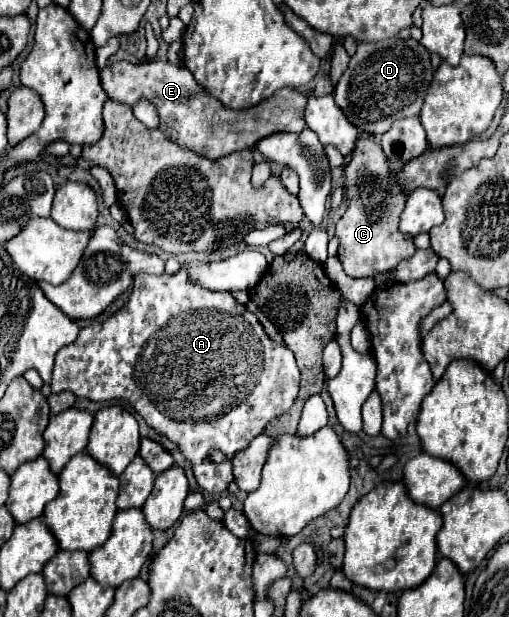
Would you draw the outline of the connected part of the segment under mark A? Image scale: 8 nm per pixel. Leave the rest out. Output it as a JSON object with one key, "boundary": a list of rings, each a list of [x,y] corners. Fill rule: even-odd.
{"boundary":[[[182,266],[182,270],[176,276],[168,276],[168,274],[160,274],[160,276],[148,276],[148,274],[138,274],[134,278],[134,288],[128,296],[128,302],[108,320],[104,322],[96,322],[92,326],[86,326],[80,330],[76,342],[72,342],[70,346],[64,346],[58,350],[56,354],[56,366],[54,366],[54,378],[50,384],[52,392],[64,392],[70,390],[74,392],[78,398],[86,398],[92,402],[106,402],[106,400],[126,400],[134,406],[134,410],[146,420],[146,424],[150,428],[154,428],[158,434],[166,436],[168,440],[172,440],[174,444],[178,444],[180,452],[190,460],[192,464],[192,472],[194,478],[198,482],[198,486],[210,494],[220,494],[228,488],[228,484],[234,480],[232,474],[232,458],[248,448],[248,444],[252,442],[252,438],[256,438],[258,434],[264,432],[264,428],[268,426],[270,420],[274,420],[276,416],[284,414],[288,408],[292,408],[292,404],[298,398],[298,388],[300,388],[300,370],[296,366],[294,354],[288,350],[288,346],[284,344],[276,344],[274,340],[268,338],[266,330],[262,328],[262,324],[258,322],[258,318],[242,304],[238,304],[234,300],[234,296],[230,292],[212,292],[206,288],[200,288],[198,284],[188,282],[188,272],[186,266]],[[172,418],[212,418],[212,422],[172,422]],[[212,448],[220,448],[226,454],[226,462],[224,464],[214,464],[208,460],[208,452]]]}

